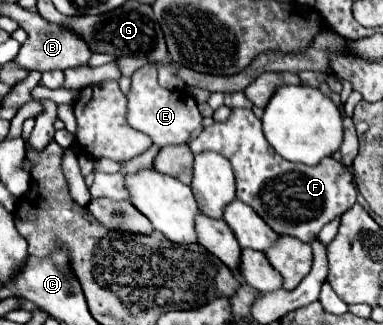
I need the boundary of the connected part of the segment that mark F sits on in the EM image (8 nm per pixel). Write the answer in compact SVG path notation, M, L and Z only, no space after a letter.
M234 108L228 120L214 122L210 128L204 128L194 140L190 140L188 146L194 154L202 150L216 150L226 156L234 168L236 198L252 206L256 214L278 234L312 242L324 224L356 204L356 184L352 174L346 172L340 162L324 158L316 166L306 166L284 160L268 144L262 134L262 122L248 108Z

